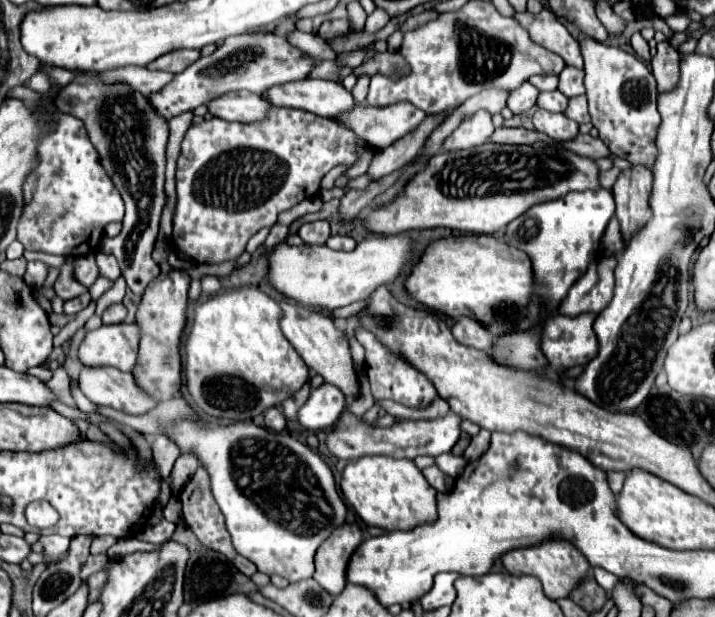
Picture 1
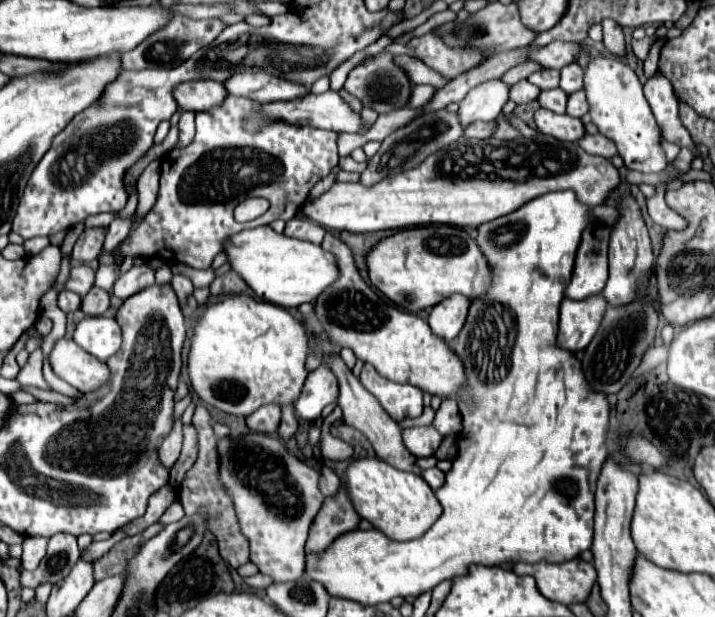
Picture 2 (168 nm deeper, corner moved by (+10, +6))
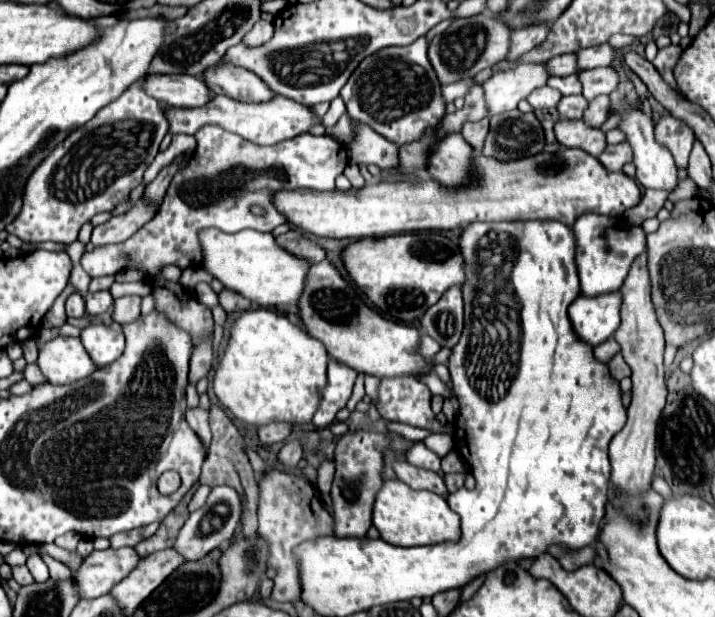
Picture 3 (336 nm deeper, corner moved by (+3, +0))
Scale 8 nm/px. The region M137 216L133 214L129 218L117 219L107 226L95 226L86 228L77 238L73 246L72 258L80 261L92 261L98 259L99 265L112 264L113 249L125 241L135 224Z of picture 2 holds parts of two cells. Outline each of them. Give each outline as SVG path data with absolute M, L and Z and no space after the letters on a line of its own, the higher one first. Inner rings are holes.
M133 214L129 218L117 219L109 224L101 255L98 257L99 265L112 264L114 261L113 249L116 249L116 246L120 245L121 241L125 241L125 238L131 232L132 225L135 224L135 220L137 220L137 216Z
M95 226L86 228L77 238L73 246L72 258L80 261L92 261L98 259L108 231L107 226Z

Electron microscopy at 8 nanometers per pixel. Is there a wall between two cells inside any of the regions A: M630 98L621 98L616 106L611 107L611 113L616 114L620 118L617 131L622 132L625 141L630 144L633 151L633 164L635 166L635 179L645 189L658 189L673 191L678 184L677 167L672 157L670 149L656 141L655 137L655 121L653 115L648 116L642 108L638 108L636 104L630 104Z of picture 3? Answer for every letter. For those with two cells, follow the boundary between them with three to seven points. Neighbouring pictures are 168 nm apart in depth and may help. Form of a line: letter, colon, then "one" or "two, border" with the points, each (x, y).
A: one

